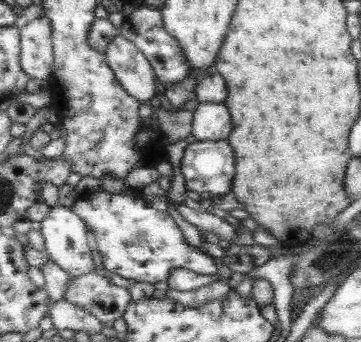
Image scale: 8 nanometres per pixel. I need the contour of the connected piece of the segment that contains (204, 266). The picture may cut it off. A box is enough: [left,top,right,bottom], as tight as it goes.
[73,188,220,282]

